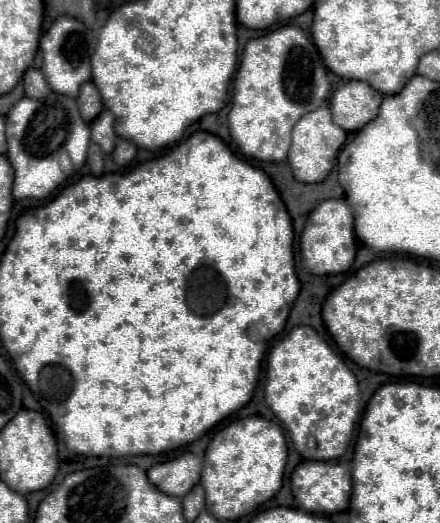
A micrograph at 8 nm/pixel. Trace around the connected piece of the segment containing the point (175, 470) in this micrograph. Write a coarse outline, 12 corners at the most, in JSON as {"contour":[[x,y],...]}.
{"contour":[[183,453],[147,471],[167,495],[185,497],[201,477],[201,459]]}

